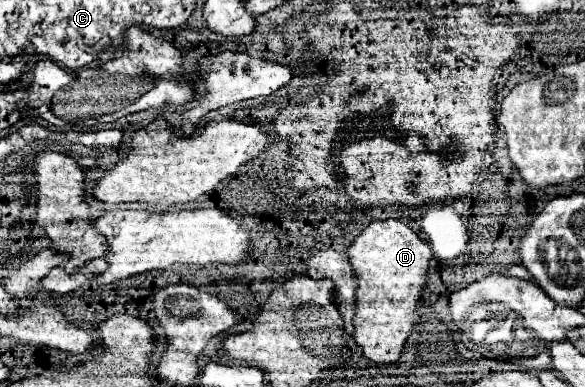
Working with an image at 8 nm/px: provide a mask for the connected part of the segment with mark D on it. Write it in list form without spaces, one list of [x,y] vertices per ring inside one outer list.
[[[374,221],[348,247],[348,259],[356,271],[360,287],[356,291],[354,339],[364,355],[378,363],[398,363],[406,339],[416,323],[416,303],[422,299],[428,283],[432,251],[426,241],[416,237],[402,221]]]

